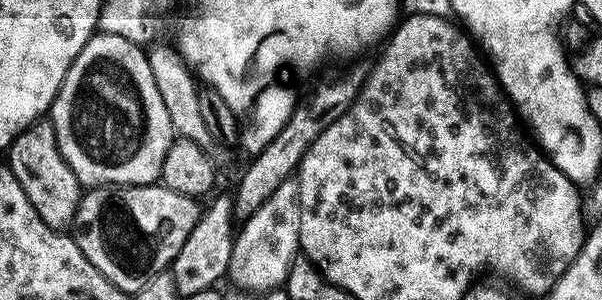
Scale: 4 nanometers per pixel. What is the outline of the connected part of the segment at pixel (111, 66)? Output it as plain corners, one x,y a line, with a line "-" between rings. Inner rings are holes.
103,33
93,35
70,65
52,102
50,118
62,157
88,189
155,184
174,138
145,48

